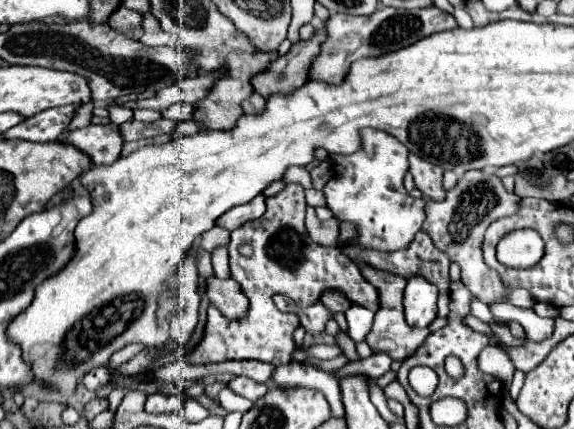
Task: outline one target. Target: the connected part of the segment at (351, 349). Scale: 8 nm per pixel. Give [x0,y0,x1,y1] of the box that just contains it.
[335,331,359,361]

